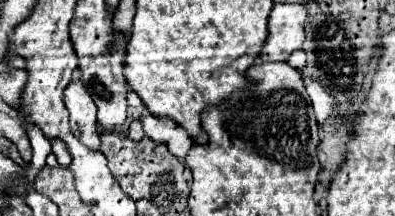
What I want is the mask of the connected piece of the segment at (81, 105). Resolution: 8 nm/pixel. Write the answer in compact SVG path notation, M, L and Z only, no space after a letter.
M71 82L65 88L63 100L69 110L69 124L75 138L83 142L87 148L99 150L101 138L99 138L99 128L97 128L97 118L95 118L97 108L89 92L83 88L81 82Z

